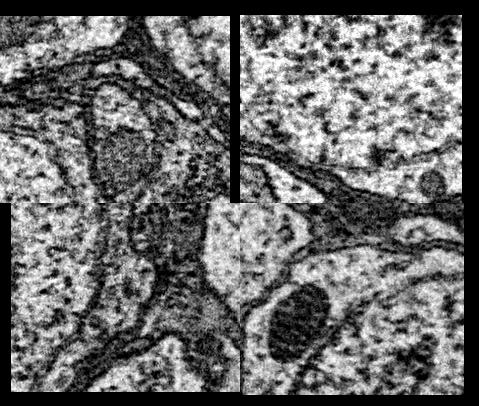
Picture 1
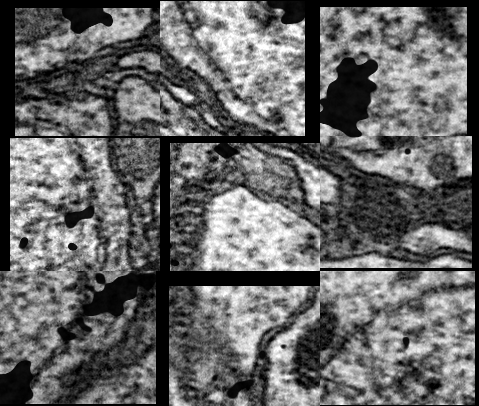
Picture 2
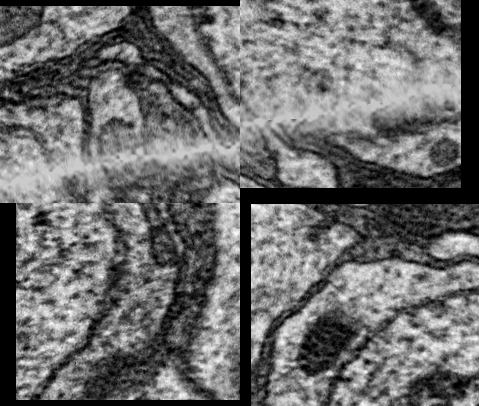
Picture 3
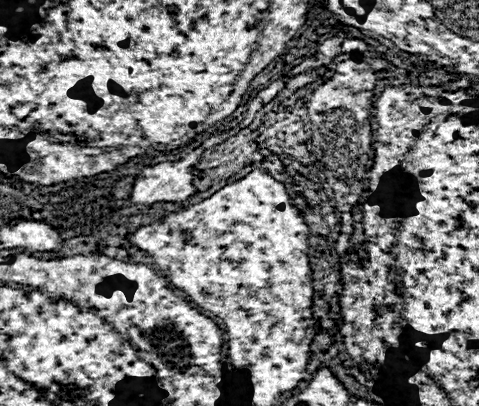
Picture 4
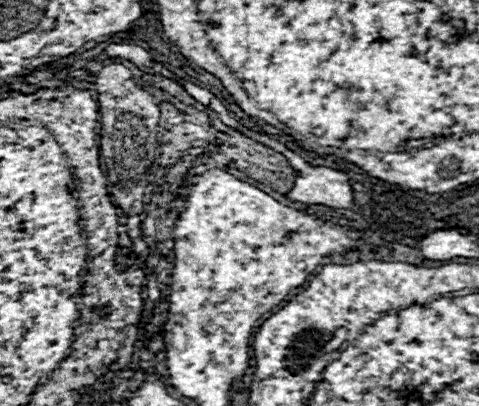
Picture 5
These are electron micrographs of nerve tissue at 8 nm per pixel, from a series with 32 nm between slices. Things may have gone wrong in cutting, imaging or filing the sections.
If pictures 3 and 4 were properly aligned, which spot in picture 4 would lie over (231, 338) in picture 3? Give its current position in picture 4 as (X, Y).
(267, 339)

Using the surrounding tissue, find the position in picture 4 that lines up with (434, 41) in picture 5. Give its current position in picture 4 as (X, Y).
(52, 44)

